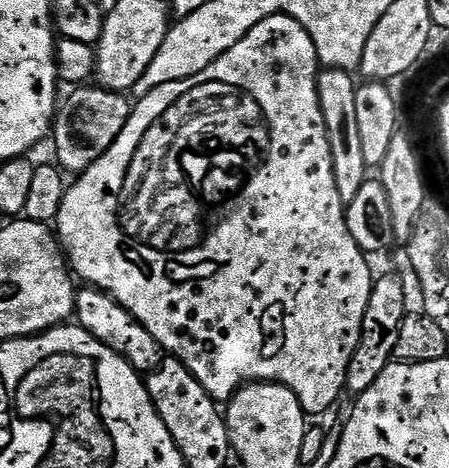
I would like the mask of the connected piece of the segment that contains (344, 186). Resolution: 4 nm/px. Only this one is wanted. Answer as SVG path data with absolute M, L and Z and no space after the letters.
M334 67L322 70L317 76L319 105L323 109L323 121L327 125L327 137L331 145L331 165L335 173L335 189L347 205L355 201L355 193L363 189L367 178L367 168L363 161L363 144L359 142L359 116L355 113L355 93L358 84L347 71Z

